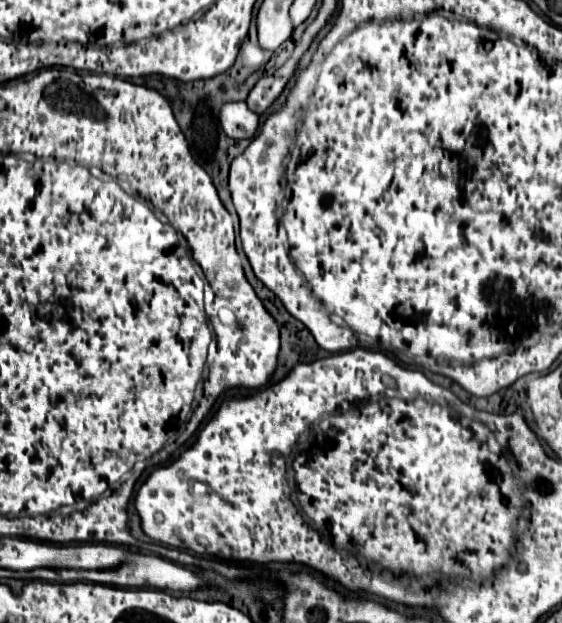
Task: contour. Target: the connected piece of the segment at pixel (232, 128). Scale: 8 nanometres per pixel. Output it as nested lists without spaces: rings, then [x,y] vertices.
[[[232,102],[220,108],[220,124],[224,132],[234,140],[254,138],[258,122],[260,122],[260,116],[248,110],[246,102]]]

